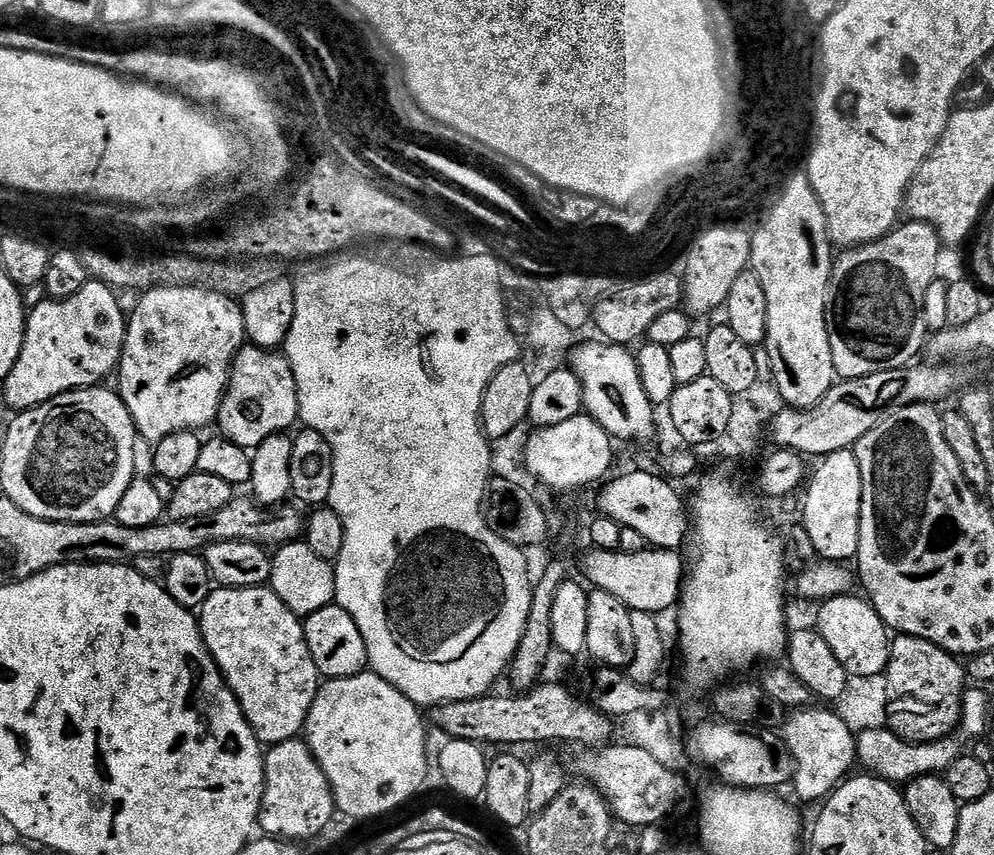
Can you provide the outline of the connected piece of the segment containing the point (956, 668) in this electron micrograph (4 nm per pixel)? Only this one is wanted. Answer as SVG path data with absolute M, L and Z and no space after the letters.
M895 635L890 642L886 675L887 729L900 739L915 744L949 737L959 725L964 693L968 686L967 669L957 658L932 642L912 635Z

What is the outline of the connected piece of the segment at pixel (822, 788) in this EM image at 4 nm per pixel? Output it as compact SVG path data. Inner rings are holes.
M809 706L793 711L787 717L782 733L784 732L784 740L788 743L786 752L792 756L795 764L794 787L796 786L797 794L804 800L820 802L844 783L853 771L852 767L857 767L857 733L846 726L836 710L827 712L824 708L816 707Z

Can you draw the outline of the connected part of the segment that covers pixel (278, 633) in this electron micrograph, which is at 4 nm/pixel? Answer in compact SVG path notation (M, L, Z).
M220 586L209 594L204 605L198 609L198 619L204 645L220 667L228 688L236 695L256 739L264 746L297 739L304 731L304 723L308 721L314 698L319 694L322 683L318 666L314 666L314 658L310 658L310 646L306 646L301 617L293 614L284 605L282 598L272 592L271 587Z

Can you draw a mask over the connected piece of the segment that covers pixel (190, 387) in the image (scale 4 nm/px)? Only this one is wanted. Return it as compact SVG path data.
M163 285L155 286L145 291L141 295L140 301L136 304L136 309L130 312L126 320L124 329L124 349L120 355L118 365L118 377L120 376L120 385L118 391L124 405L130 410L132 421L136 424L136 431L141 441L149 440L155 442L166 438L175 432L191 432L201 430L209 423L215 421L216 414L220 409L220 402L224 397L225 390L228 389L228 374L232 370L232 359L236 357L236 351L245 347L246 337L244 334L244 313L241 305L231 296L224 296L222 293L216 293L210 289L192 287L190 285Z

